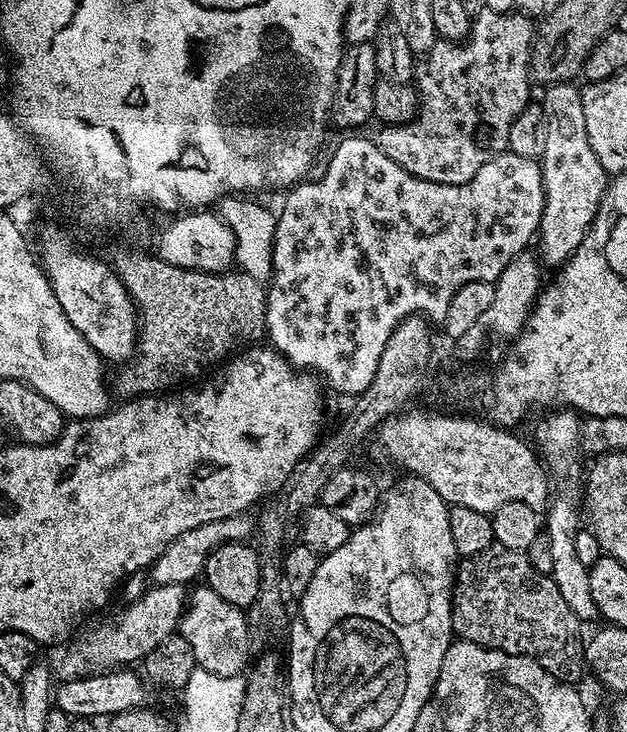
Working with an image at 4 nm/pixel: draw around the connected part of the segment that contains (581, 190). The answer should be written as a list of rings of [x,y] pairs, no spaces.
[[[572,82],[549,84],[543,89],[544,121],[546,122],[546,150],[542,157],[542,171],[544,173],[544,209],[540,218],[538,229],[538,244],[540,240],[540,252],[538,256],[545,265],[559,266],[568,261],[569,256],[586,238],[594,218],[598,214],[598,206],[604,197],[604,191],[610,187],[609,173],[604,168],[598,157],[594,154],[593,147],[586,134],[586,114],[582,110],[583,98],[581,89],[575,88]]]

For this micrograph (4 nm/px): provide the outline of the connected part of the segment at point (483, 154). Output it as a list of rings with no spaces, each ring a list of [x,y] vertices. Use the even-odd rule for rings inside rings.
[[[480,10],[480,13],[475,13],[465,39],[459,42],[437,39],[415,65],[414,87],[419,96],[419,111],[408,124],[379,129],[378,143],[386,158],[398,162],[402,170],[423,180],[439,184],[468,184],[470,178],[486,166],[486,162],[507,149],[510,126],[530,103],[528,84],[533,35],[533,21],[522,13]]]

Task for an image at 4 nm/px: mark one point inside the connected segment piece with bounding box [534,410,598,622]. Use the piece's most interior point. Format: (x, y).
(558, 436)

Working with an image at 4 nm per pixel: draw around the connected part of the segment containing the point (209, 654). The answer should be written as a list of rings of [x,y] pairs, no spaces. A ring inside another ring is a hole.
[[[200,586],[196,592],[196,605],[193,608],[191,605],[190,615],[181,623],[178,632],[190,642],[197,665],[205,668],[210,674],[239,676],[245,671],[246,665],[249,663],[248,617],[230,602],[218,598],[218,594],[214,594],[214,590],[210,590],[207,586]],[[191,612],[192,617],[190,617]],[[244,663],[246,663],[245,668]]]

